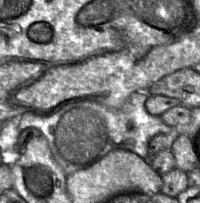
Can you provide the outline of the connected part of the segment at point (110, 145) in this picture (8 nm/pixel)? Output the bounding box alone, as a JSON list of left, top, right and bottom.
[20,92,171,175]

